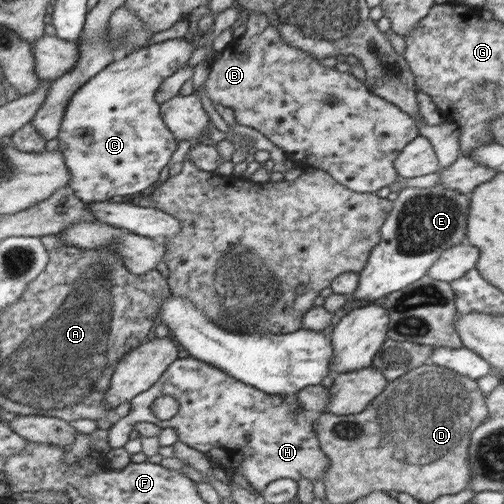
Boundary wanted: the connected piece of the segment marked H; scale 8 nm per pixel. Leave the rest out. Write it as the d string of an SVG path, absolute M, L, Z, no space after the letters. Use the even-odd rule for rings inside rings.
M190 356L175 360L173 365L161 376L148 391L141 392L130 401L130 412L122 417L115 426L109 428L108 440L111 448L122 448L128 442L129 432L138 422L151 422L163 428L174 428L178 441L184 442L192 448L208 455L212 462L224 469L228 474L241 473L259 494L274 480L278 478L292 478L300 481L302 477L310 479L312 484L322 480L326 470L330 467L330 460L322 452L318 437L313 430L313 424L306 420L304 408L299 401L296 404L288 402L284 396L268 394L254 385L246 384L232 376L226 375L222 370L207 364L205 361L196 360ZM159 396L173 396L179 402L178 412L170 419L158 419L152 413L152 402Z

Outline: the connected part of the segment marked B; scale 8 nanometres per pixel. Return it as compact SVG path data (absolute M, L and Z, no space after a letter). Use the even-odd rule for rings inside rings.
M249 12L245 26L246 32L236 41L230 41L210 63L210 73L205 81L204 89L206 89L206 93L208 93L208 97L212 102L231 108L234 111L236 120L238 120L238 124L244 124L244 126L250 126L250 128L262 132L266 139L274 142L284 152L284 156L286 153L297 156L299 165L305 164L317 170L328 172L338 183L343 184L350 190L361 193L375 193L380 188L392 184L398 175L395 170L397 157L411 140L419 136L417 122L398 106L370 93L369 89L366 88L366 84L351 73L337 71L334 67L326 67L320 63L319 58L310 56L310 53L302 52L302 48L294 48L294 45L286 44L286 40L282 40L282 37L278 36L278 28L274 28L274 25L270 24L268 18L262 16L262 13Z

